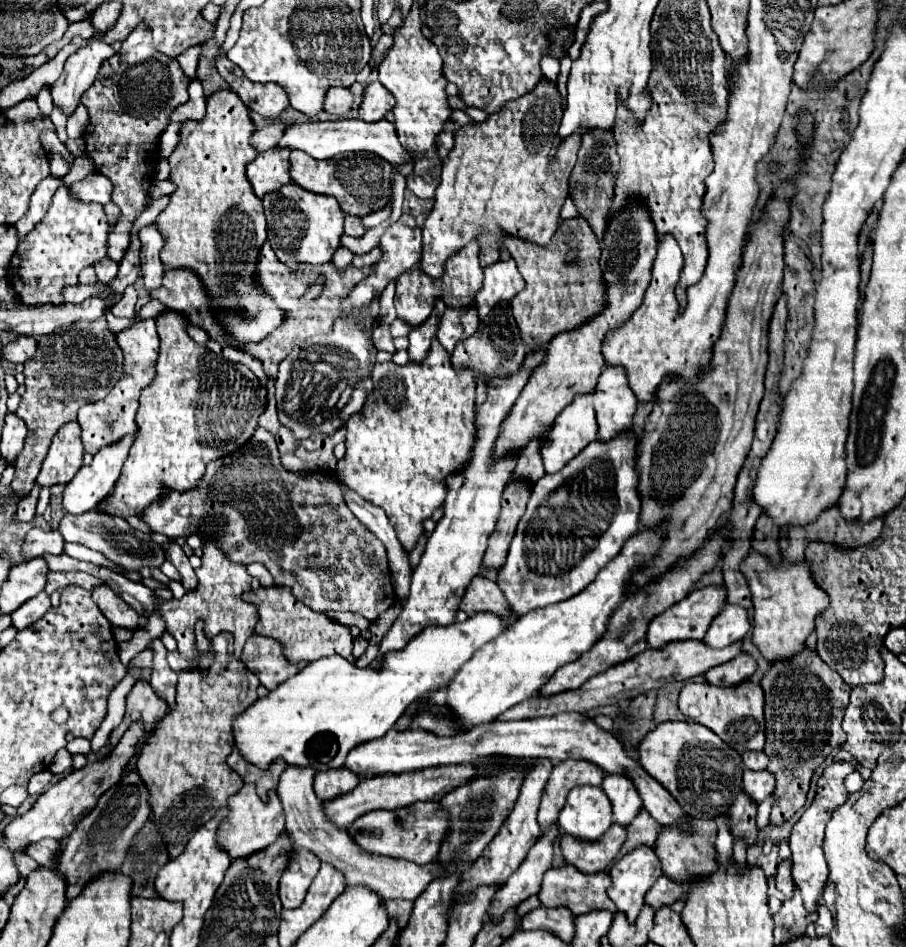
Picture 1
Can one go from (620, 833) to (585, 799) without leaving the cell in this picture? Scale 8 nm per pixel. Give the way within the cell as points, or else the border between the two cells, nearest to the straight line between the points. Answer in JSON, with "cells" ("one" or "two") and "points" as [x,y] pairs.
{"cells":"two","points":[[561,833],[573,835],[573,837],[584,839],[585,841],[596,841],[609,830],[609,827],[614,822]]}

